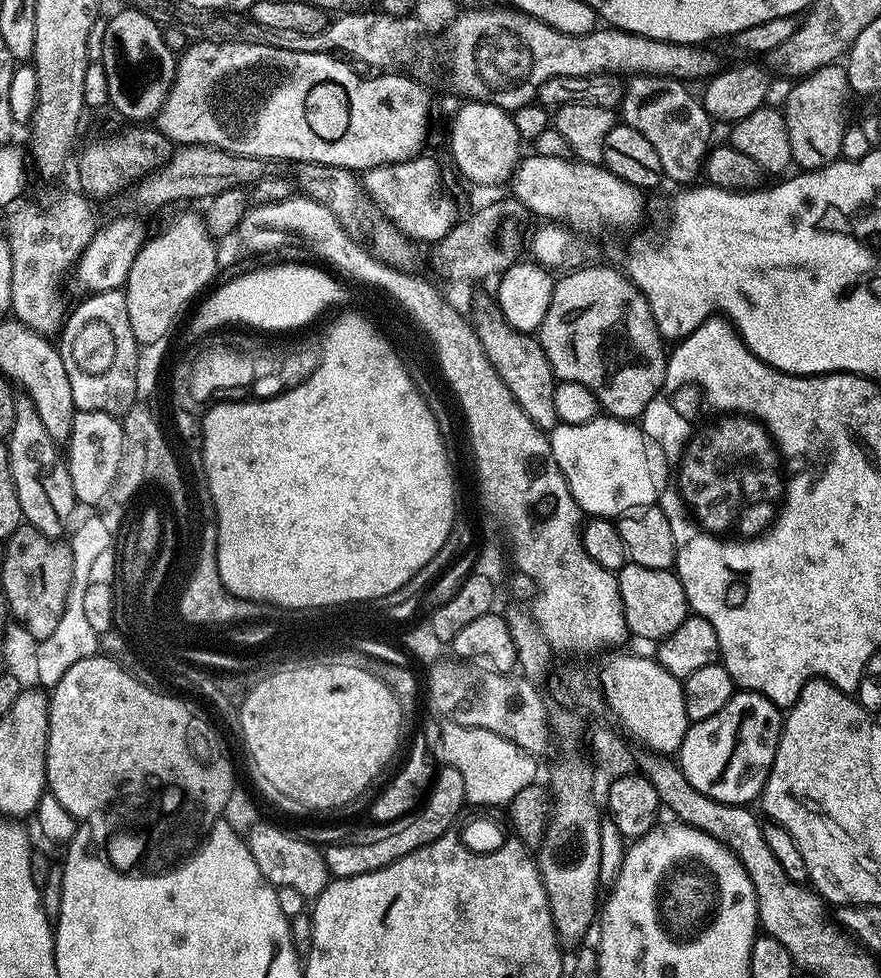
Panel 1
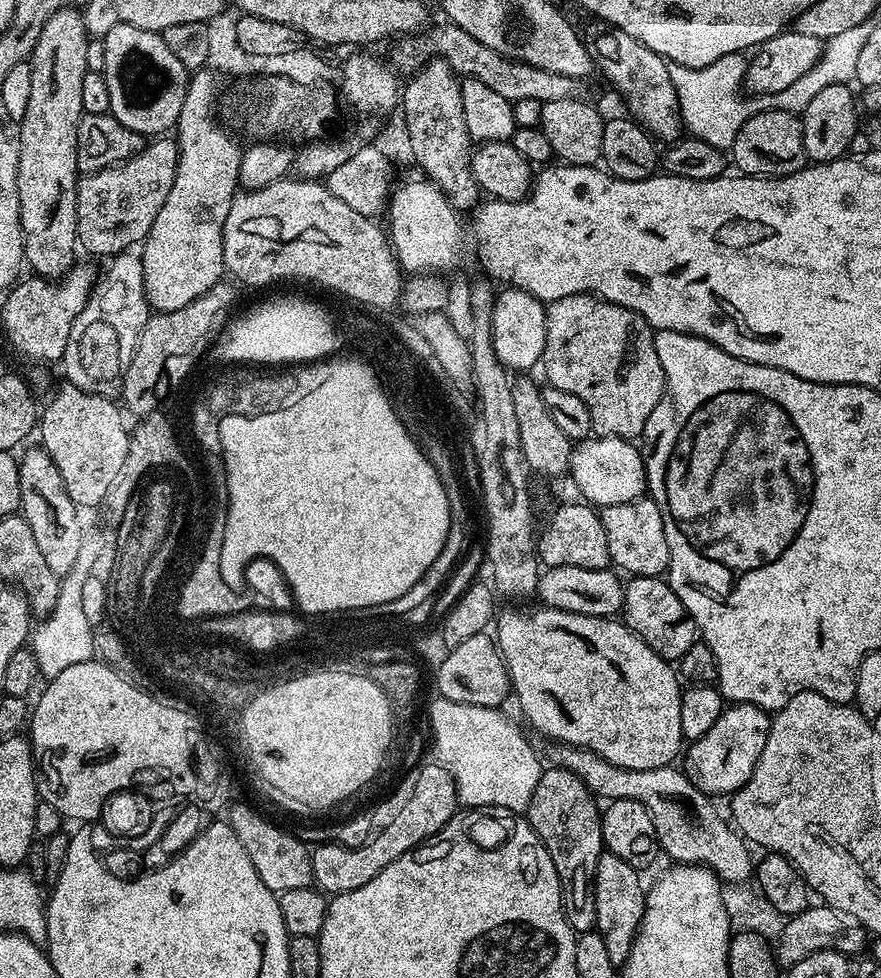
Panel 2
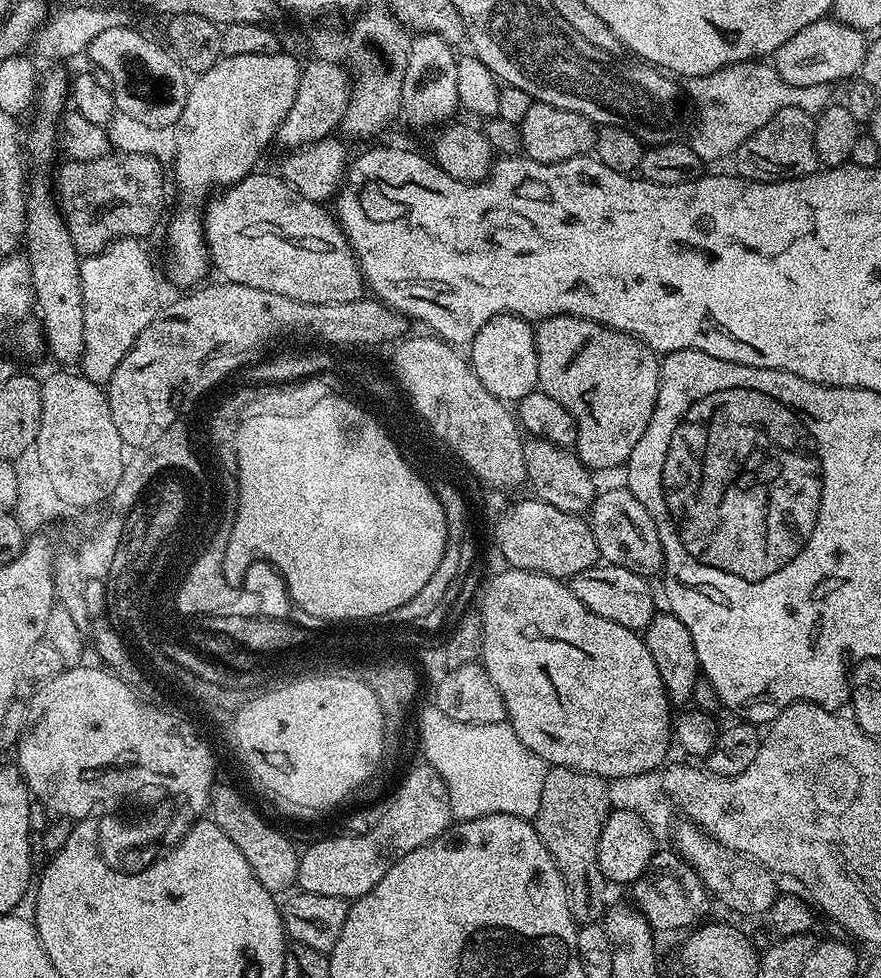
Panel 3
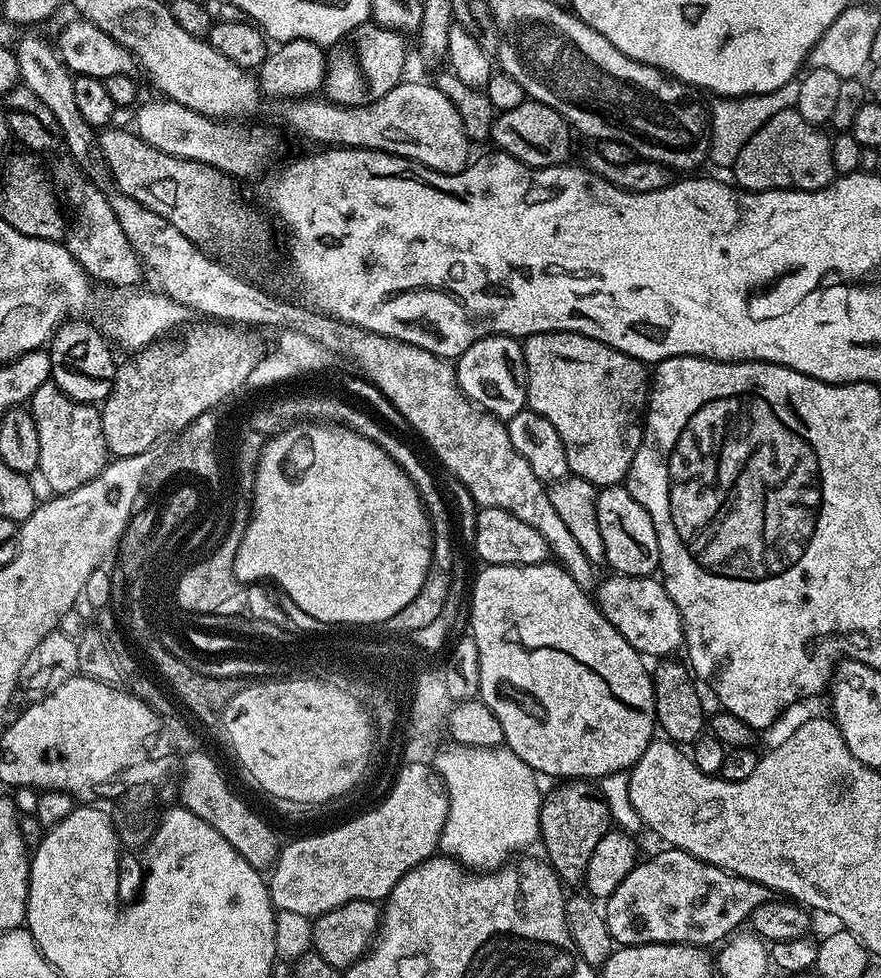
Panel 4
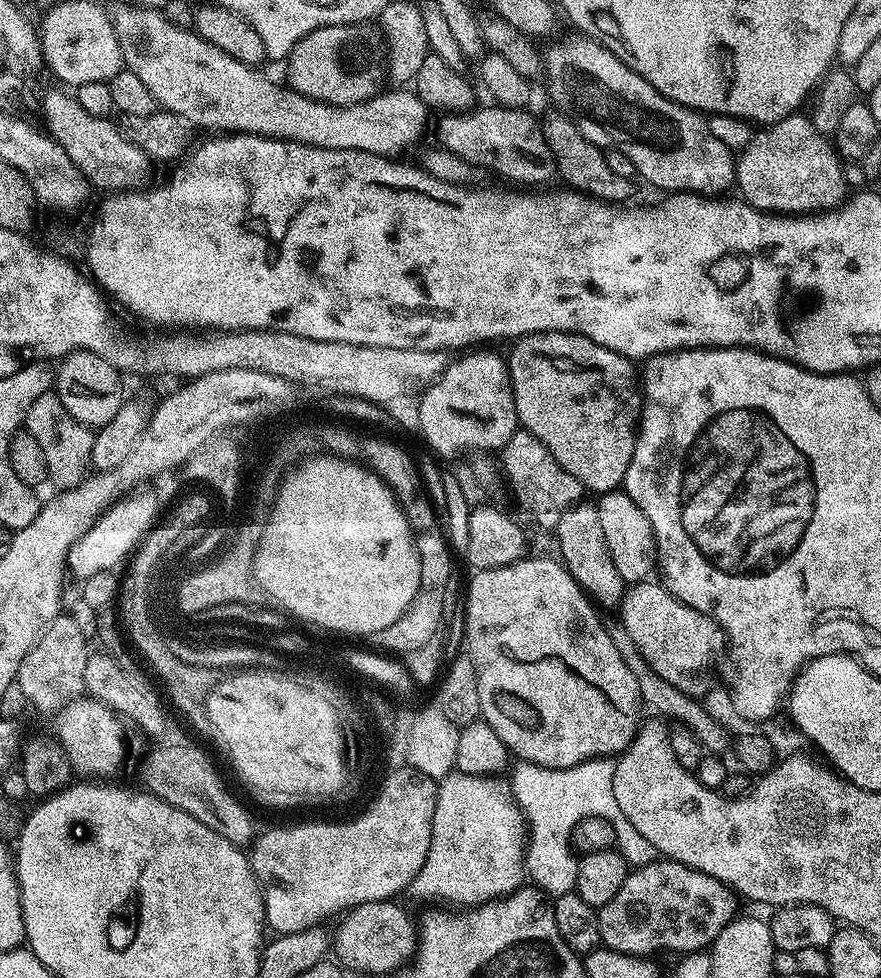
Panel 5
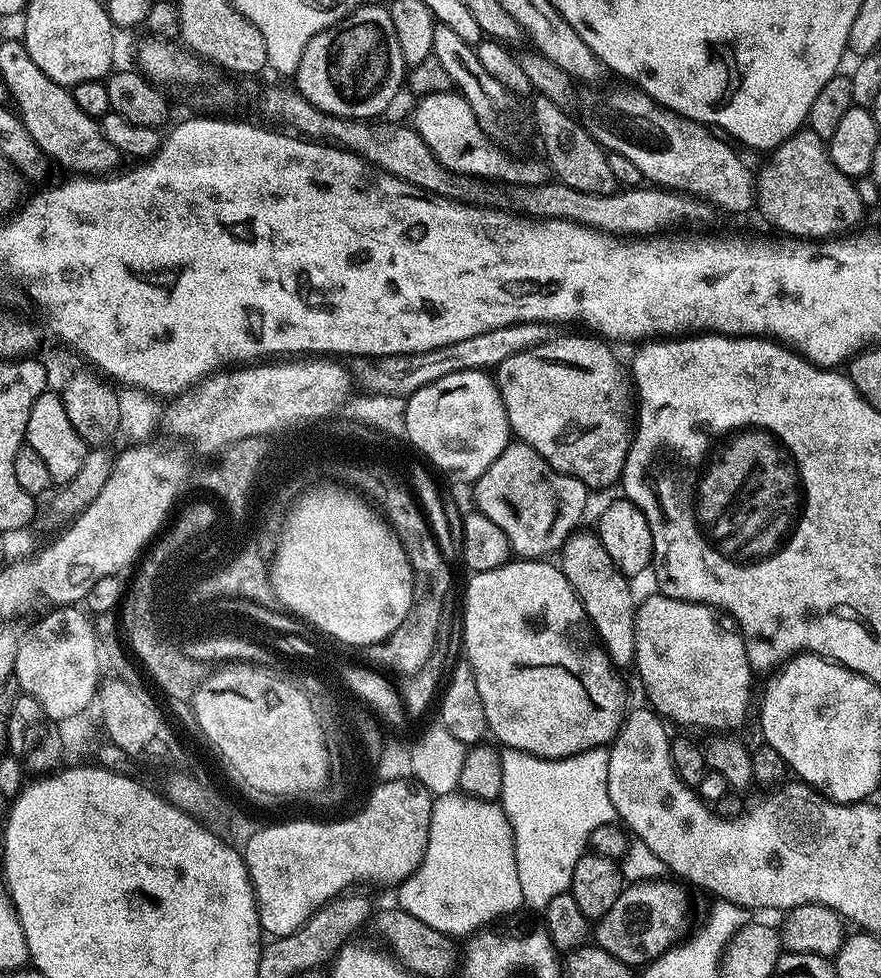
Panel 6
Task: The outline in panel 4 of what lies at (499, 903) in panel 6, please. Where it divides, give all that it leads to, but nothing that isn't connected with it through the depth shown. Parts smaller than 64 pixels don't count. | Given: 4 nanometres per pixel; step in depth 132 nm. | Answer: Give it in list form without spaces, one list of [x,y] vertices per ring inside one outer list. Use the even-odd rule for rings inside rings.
[[[455,742],[446,744],[437,751],[434,759],[436,773],[443,778],[444,788],[448,792],[448,813],[439,851],[459,860],[469,870],[499,869],[507,861],[504,860],[507,856],[512,856],[540,840],[541,781],[537,773],[506,746],[483,748]]]

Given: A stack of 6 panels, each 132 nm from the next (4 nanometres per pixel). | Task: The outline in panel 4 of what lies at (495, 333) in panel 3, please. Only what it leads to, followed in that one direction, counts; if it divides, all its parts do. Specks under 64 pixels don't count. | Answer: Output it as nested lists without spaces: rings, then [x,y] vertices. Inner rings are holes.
[[[487,336],[486,338],[482,338],[478,342],[474,342],[474,346],[470,346],[470,350],[466,350],[459,356],[455,361],[454,367],[457,380],[465,395],[484,411],[492,413],[504,422],[514,414],[525,411],[528,403],[528,375],[526,374],[524,350],[521,341],[517,337]]]

